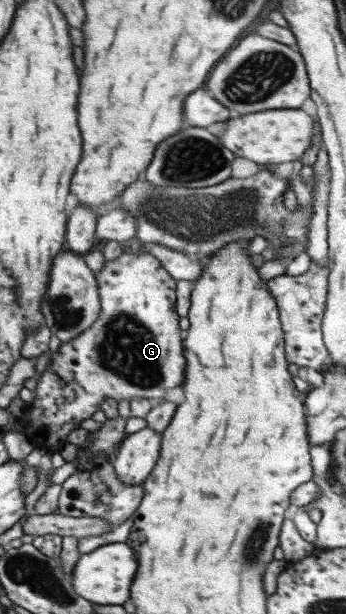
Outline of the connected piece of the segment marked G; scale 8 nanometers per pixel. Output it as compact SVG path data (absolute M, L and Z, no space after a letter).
M143 248L138 255L133 254L128 249L114 260L106 260L104 267L100 270L100 273L95 273L96 280L98 281L98 296L100 296L100 314L96 318L96 321L84 331L84 333L78 335L76 339L70 339L68 343L61 343L58 352L51 353L51 359L46 369L41 373L41 377L38 380L35 396L36 399L29 404L22 416L18 417L18 422L22 426L21 433L24 434L29 441L36 447L57 447L61 448L68 439L68 436L76 428L80 427L80 423L85 419L90 419L94 413L100 410L100 404L106 400L106 397L112 397L112 400L116 400L119 403L122 400L134 399L134 397L143 397L144 399L154 399L155 397L165 397L167 391L172 387L182 386L186 369L186 358L184 357L184 332L180 330L179 315L176 312L176 291L177 281L174 280L164 267L160 263L159 259L156 259L147 248Z

